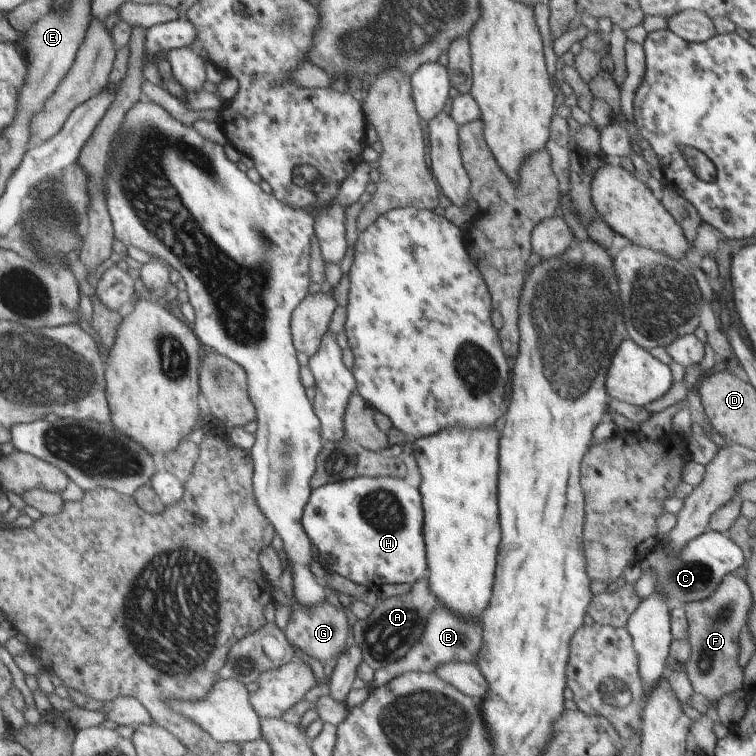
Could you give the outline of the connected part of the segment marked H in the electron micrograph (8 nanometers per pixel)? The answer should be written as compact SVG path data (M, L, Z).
M355 474L350 479L315 488L301 523L317 548L322 571L376 592L389 582L413 585L415 580L428 576L423 517L418 488L403 479Z

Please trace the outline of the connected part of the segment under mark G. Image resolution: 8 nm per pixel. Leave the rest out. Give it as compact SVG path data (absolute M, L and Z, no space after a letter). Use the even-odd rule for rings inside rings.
M295 602L292 604L293 614L286 625L284 635L297 650L303 652L303 656L315 656L317 662L325 662L333 656L341 656L345 652L345 640L347 640L347 620L343 609L334 608L327 602L320 603L312 609L300 607Z

